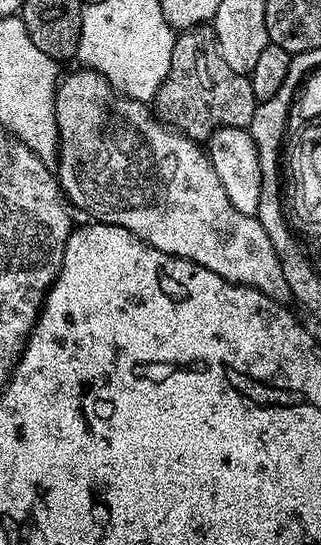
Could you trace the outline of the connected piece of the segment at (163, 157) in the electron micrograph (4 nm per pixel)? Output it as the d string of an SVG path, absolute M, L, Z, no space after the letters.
M79 71L69 76L67 73L56 86L60 151L54 171L67 203L73 209L81 208L88 215L85 217L93 221L122 226L166 254L206 266L206 270L214 270L214 274L232 284L253 288L266 294L266 298L287 305L292 300L290 282L286 282L286 274L282 274L282 262L278 262L270 234L266 234L256 216L234 210L207 151L189 136L169 128L148 104L123 96L102 74Z

